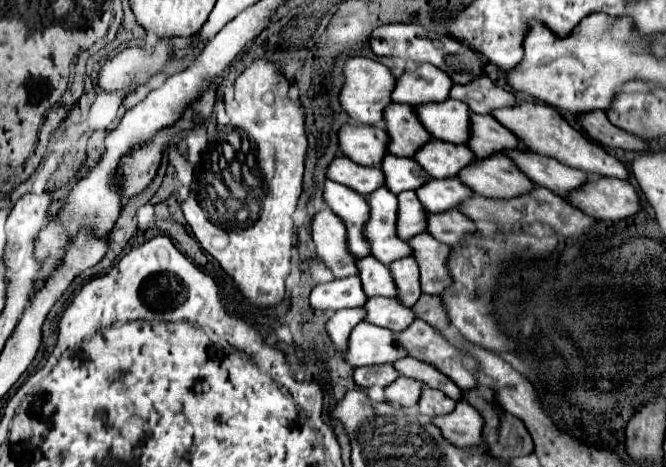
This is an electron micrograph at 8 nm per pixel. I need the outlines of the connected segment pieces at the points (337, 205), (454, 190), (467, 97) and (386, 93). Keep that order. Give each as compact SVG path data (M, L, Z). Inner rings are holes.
M326 179L324 201L346 225L348 251L356 259L370 255L370 249L366 247L366 241L362 239L362 223L366 223L366 199L364 199L364 195L358 195L356 191L350 191L348 187L342 187L340 183Z
M430 179L422 187L416 189L416 195L426 211L442 213L448 209L456 209L458 203L472 195L470 189L462 187L458 179Z
M480 75L466 85L454 83L450 89L450 97L464 101L474 113L490 113L492 109L508 107L508 105L514 105L516 101L510 91L496 87L488 79L488 75Z
M350 57L344 63L342 77L344 77L344 83L342 83L340 97L338 97L342 109L358 123L364 123L364 125L380 123L382 111L390 103L390 91L394 89L394 83L396 83L388 67L368 57Z

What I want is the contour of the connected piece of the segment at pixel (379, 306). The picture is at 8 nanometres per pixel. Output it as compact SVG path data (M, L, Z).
M370 297L362 309L366 311L366 323L386 327L394 333L406 329L414 321L414 313L408 307L402 307L396 299L388 297Z

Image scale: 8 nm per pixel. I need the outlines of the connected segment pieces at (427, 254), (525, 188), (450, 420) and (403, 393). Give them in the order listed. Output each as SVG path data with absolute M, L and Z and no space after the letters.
M418 233L406 241L412 247L412 257L420 267L420 289L422 293L438 295L442 287L450 285L450 275L446 271L446 259L450 247L438 243L428 233Z
M492 153L486 159L472 161L460 169L458 179L478 195L502 199L524 195L530 191L530 187L534 187L534 183L526 179L526 175L522 175L502 153Z
M458 401L452 413L432 417L432 423L442 431L442 437L456 447L472 447L482 443L482 417L468 405Z
M398 377L394 383L390 383L384 389L384 395L386 395L386 401L398 403L402 409L408 409L408 407L414 407L418 403L420 389L422 389L422 383L418 383L414 379Z

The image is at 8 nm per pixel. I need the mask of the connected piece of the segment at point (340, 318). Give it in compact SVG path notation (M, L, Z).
M340 309L328 319L326 331L330 341L336 345L336 349L342 351L346 347L346 335L350 335L354 325L358 325L360 321L362 321L360 309Z

